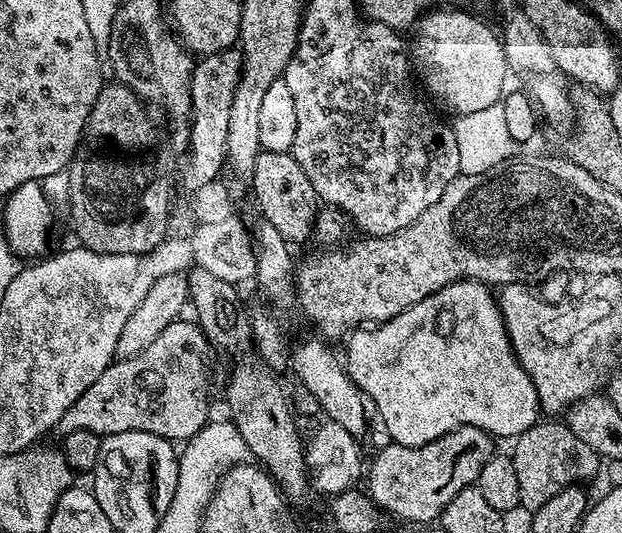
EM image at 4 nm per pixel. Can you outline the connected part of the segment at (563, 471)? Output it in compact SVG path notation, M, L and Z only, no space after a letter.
M540 420L528 432L513 439L512 457L516 464L516 480L520 484L520 506L526 512L533 512L544 504L544 500L552 500L556 492L569 486L586 484L589 478L598 474L600 459L576 432L558 420Z

